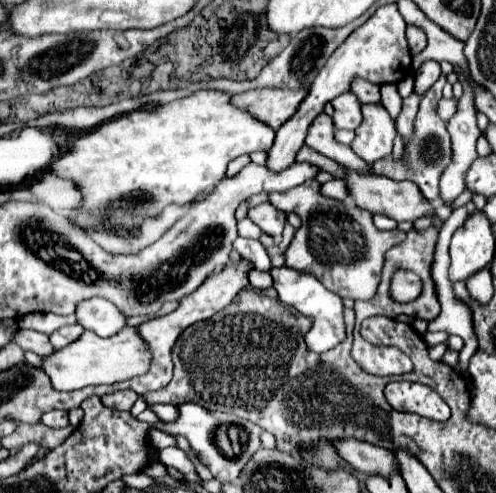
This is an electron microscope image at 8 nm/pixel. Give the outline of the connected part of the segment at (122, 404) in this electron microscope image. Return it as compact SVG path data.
M121 390L115 394L101 396L101 402L107 408L115 408L115 410L129 410L135 404L135 400L137 400L137 392L131 392L131 390Z

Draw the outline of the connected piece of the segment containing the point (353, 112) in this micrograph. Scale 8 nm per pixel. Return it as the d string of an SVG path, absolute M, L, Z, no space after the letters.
M345 92L333 100L335 114L332 119L338 129L354 131L361 124L361 102L351 92Z

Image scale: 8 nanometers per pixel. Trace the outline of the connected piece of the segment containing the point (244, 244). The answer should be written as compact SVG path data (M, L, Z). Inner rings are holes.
M237 238L233 242L233 248L241 254L241 258L249 260L253 268L257 270L271 270L271 262L267 256L267 250L259 240L249 240L249 238Z

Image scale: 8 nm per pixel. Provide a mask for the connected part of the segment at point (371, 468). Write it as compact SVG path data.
M335 440L333 446L341 454L341 458L345 458L355 470L367 476L399 474L399 462L395 454L385 448L361 440Z

